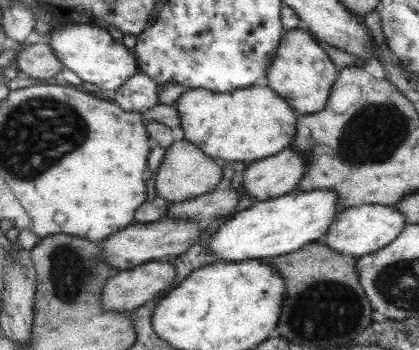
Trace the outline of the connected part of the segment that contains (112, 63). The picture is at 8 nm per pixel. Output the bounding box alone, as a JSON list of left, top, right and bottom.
[47,22,139,93]

